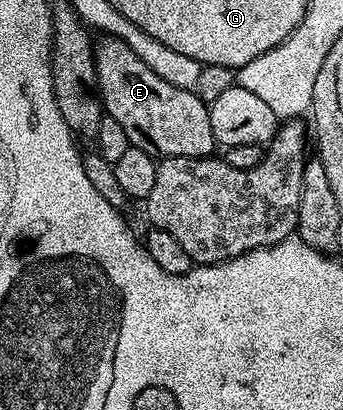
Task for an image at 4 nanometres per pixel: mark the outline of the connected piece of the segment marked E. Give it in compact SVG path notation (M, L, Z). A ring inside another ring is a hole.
M109 36L101 37L100 40L97 41L93 53L95 69L98 70L97 91L100 93L105 115L118 122L126 133L129 145L161 159L172 156L203 160L211 157L215 153L212 151L217 151L218 145L214 138L214 130L210 130L208 104L203 98L193 89L173 86L155 74L124 40Z

